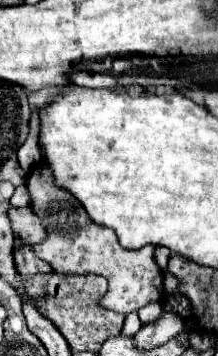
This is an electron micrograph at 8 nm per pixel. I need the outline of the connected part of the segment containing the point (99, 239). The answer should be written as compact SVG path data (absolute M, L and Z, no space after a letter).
M42 163L34 173L30 173L26 187L30 191L30 209L36 211L36 215L44 221L44 227L48 229L46 241L34 245L34 253L42 261L48 261L54 271L78 275L96 273L106 277L108 293L104 295L102 305L122 315L164 297L164 275L154 259L156 245L144 245L136 251L124 249L118 243L114 229L94 223L84 211L82 203L70 191L54 183L54 175L48 163Z

